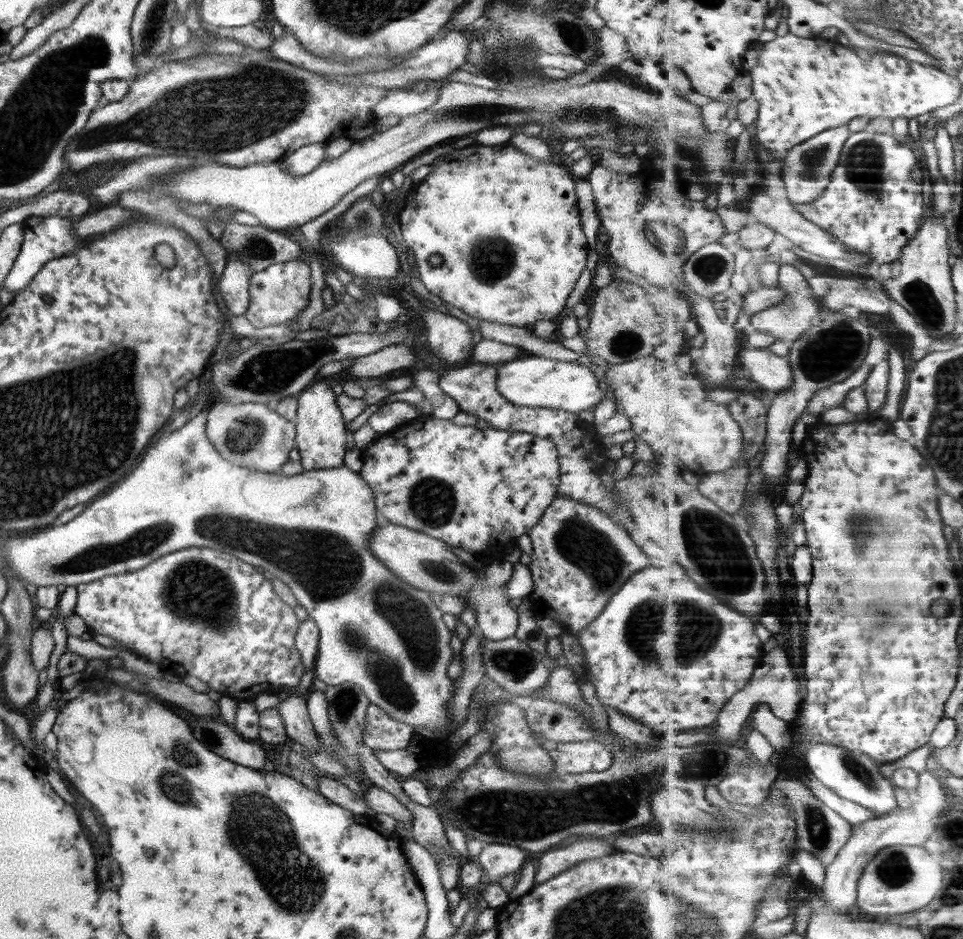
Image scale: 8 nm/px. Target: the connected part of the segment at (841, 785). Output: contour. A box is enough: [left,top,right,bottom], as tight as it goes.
[807,744,898,815]

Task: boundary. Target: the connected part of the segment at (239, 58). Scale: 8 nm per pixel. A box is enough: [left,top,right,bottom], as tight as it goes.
[64,48,390,174]

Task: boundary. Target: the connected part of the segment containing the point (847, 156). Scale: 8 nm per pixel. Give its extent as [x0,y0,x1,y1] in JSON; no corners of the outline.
[796,129,926,262]

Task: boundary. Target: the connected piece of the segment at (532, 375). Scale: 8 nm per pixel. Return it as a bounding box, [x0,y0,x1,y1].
[496,354,603,415]

